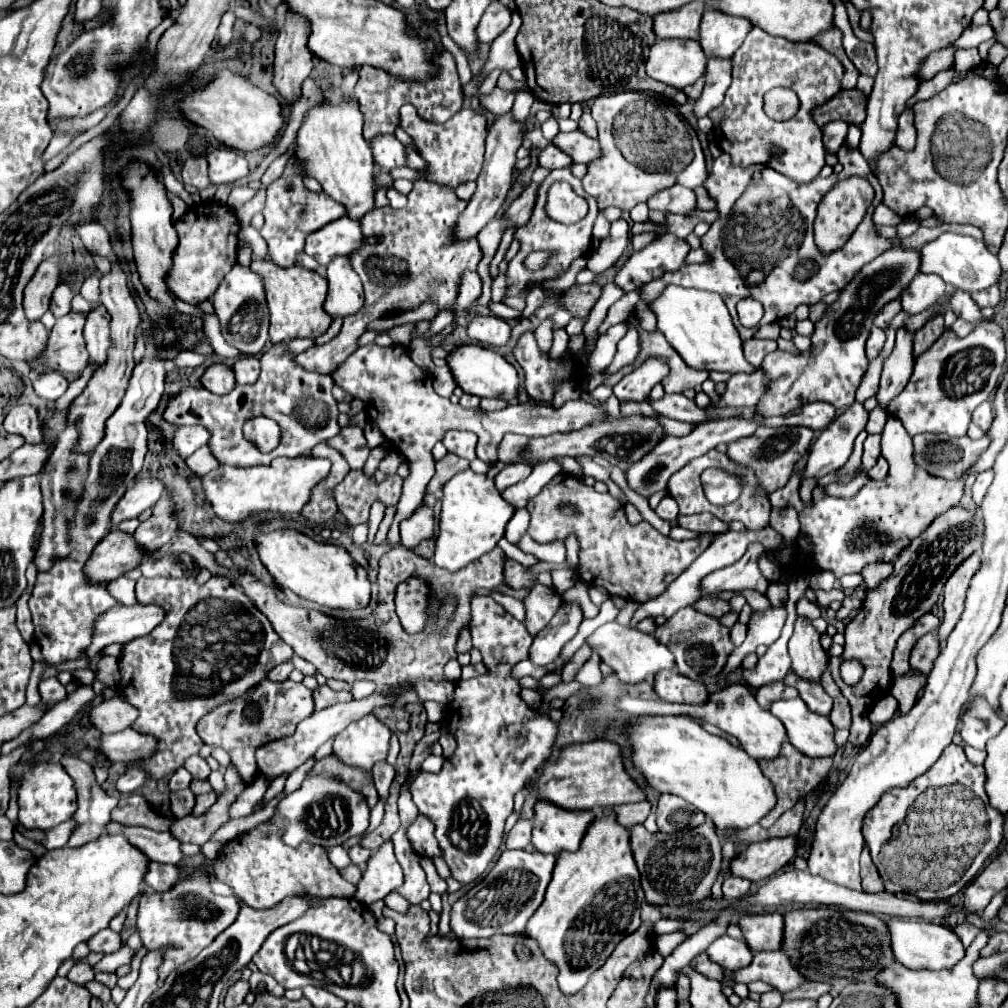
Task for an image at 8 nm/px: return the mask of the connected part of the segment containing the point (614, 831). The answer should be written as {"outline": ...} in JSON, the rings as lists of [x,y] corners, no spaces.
{"outline":[[[605,808],[589,824],[577,852],[557,854],[557,864],[553,868],[553,878],[551,878],[551,884],[547,886],[545,900],[539,906],[539,912],[535,912],[533,918],[529,920],[525,934],[529,938],[535,938],[545,958],[559,966],[561,970],[557,978],[559,988],[565,994],[575,994],[587,984],[587,978],[591,976],[591,972],[603,966],[603,962],[611,956],[611,952],[621,942],[621,938],[635,932],[641,926],[639,910],[643,902],[645,902],[645,894],[643,894],[641,876],[629,846],[629,830],[615,820],[613,808]]]}

